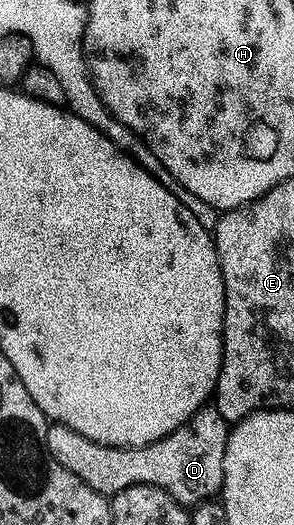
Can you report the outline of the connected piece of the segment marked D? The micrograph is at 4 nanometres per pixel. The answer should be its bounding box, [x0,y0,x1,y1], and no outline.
[45,405,229,509]

